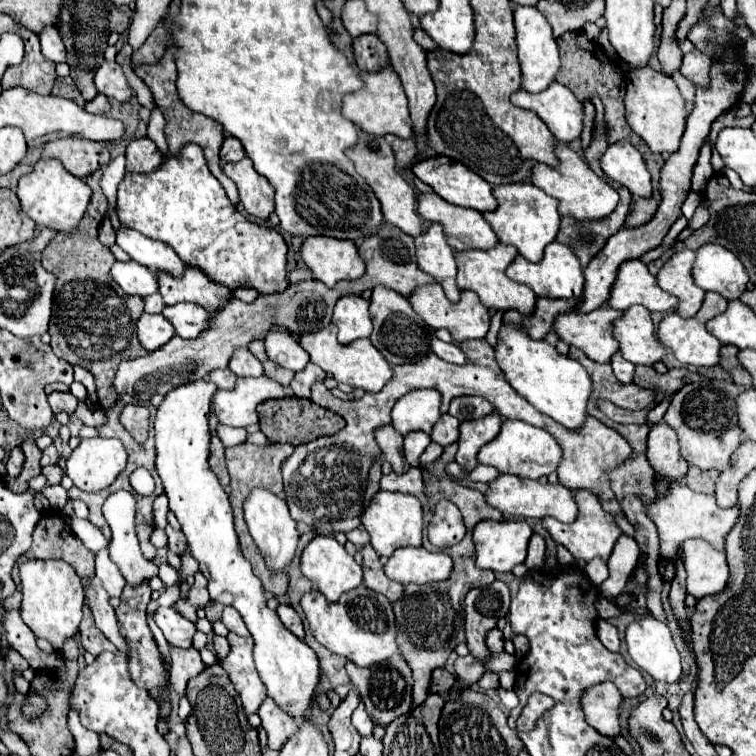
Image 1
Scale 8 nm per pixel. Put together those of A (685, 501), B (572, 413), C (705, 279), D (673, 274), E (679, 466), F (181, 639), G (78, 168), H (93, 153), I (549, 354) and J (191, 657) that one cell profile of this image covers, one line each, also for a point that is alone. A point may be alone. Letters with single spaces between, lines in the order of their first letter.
A
B I
C
D
E
F
G H
J

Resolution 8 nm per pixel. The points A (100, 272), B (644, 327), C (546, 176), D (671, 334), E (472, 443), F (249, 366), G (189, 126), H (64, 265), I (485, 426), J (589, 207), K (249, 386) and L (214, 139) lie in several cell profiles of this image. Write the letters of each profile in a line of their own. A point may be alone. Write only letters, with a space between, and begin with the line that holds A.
A H
B
C J
D
E I
F
G L
K

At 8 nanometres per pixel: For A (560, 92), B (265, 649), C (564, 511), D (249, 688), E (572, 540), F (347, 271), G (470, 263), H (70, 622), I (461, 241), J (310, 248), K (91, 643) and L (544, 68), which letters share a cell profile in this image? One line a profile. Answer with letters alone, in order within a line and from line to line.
A
B
C
D
E
F J
G
H
I
K
L

